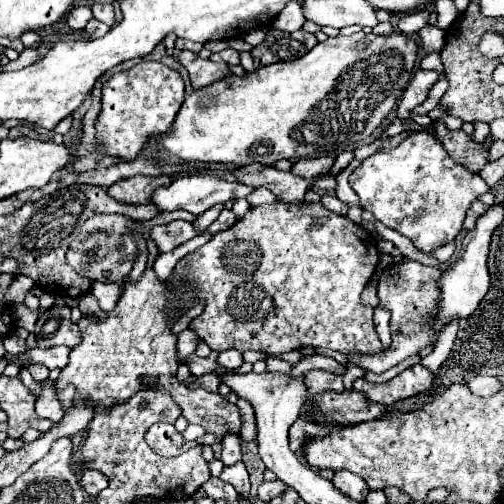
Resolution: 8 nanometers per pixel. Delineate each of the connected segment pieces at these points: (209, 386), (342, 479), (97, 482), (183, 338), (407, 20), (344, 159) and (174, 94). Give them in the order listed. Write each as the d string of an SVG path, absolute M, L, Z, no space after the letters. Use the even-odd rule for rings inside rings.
M210 372L210 374L202 374L202 376L200 376L200 386L202 386L204 390L218 392L218 386L220 386L220 378L218 378L218 374L214 374L214 372Z
M338 470L338 472L334 474L332 482L334 482L334 486L336 486L340 492L344 492L346 496L352 496L354 500L366 500L366 496L368 496L368 492L370 492L368 484L366 484L360 476L352 474L350 470Z
M86 470L80 478L80 486L84 488L84 492L88 496L98 496L104 488L108 488L108 480L104 474L94 472L94 470Z
M186 328L178 334L178 360L184 362L190 354L196 352L196 346L198 346L198 336L192 328Z
M420 8L416 12L404 14L398 20L398 30L404 32L404 34L416 34L422 26L428 24L428 16L430 16L430 10L428 8Z
M342 152L340 156L336 156L336 160L334 160L334 164L332 164L332 170L330 170L330 176L336 178L350 162L352 162L352 152Z
M140 62L132 70L114 74L102 90L102 112L96 120L98 150L118 160L134 160L152 136L160 136L170 130L182 102L182 76L160 62Z

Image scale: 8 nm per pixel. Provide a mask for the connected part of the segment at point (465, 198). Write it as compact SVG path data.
M430 132L412 134L398 148L366 158L350 174L350 186L364 210L372 212L386 228L410 238L420 252L438 250L454 240L470 204L488 192L488 184L456 164Z

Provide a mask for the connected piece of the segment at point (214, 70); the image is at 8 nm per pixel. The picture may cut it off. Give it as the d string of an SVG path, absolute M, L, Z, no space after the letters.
M182 50L178 60L188 70L192 88L202 88L202 86L208 86L208 84L212 84L216 80L222 80L222 78L230 76L228 64L212 62L212 60L202 60L198 54L194 54L190 50Z

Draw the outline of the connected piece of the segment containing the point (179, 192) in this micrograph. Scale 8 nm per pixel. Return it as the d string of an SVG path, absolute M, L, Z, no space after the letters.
M180 176L168 188L158 188L152 194L150 204L154 204L160 212L188 210L198 216L214 204L226 204L234 198L246 198L250 192L250 186L224 182L216 176Z

